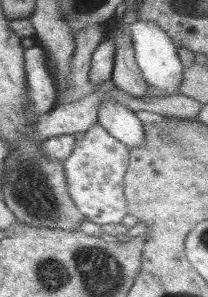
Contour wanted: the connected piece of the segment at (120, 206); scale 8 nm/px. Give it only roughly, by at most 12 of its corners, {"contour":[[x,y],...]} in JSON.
{"contour":[[97,121],[61,164],[96,225],[127,214],[129,148]]}

